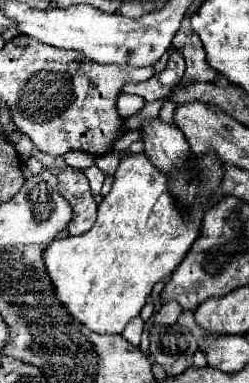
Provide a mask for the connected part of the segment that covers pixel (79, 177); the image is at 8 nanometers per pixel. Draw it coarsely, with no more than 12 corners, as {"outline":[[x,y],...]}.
{"outline":[[51,168],[59,194],[71,204],[69,234],[85,234],[97,218],[85,174]]}

